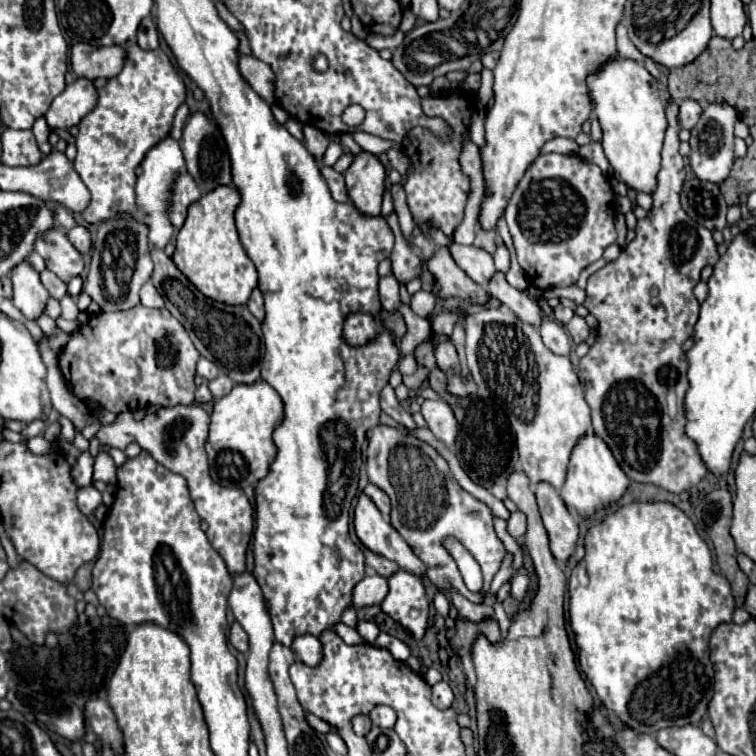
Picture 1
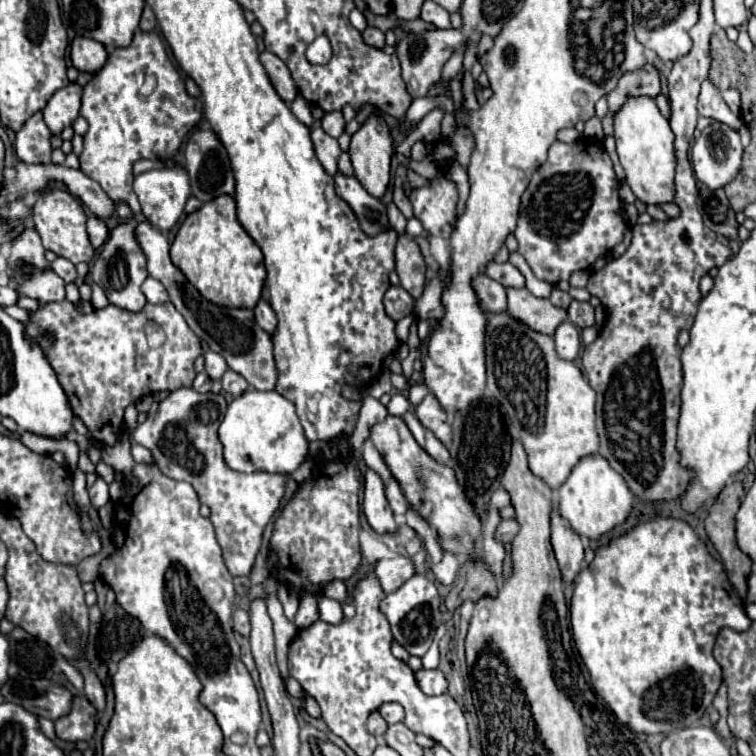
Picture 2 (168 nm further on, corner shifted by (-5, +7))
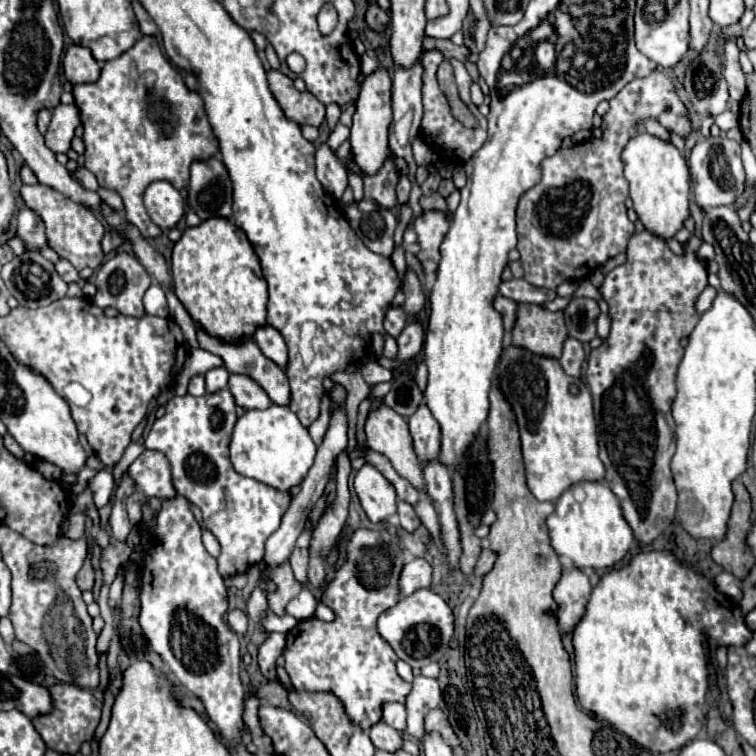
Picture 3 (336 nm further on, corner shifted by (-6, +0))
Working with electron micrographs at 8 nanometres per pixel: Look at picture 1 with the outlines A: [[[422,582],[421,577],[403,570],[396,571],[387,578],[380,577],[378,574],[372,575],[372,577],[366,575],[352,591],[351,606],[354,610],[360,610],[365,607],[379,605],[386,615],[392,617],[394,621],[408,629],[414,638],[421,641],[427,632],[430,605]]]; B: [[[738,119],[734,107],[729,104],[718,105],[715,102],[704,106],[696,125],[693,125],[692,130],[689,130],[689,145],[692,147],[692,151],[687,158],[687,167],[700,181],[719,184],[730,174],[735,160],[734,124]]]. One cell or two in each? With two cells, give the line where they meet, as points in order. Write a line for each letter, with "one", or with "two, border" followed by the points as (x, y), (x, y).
A: two, border (387, 578), (387, 593), (379, 605)
B: one

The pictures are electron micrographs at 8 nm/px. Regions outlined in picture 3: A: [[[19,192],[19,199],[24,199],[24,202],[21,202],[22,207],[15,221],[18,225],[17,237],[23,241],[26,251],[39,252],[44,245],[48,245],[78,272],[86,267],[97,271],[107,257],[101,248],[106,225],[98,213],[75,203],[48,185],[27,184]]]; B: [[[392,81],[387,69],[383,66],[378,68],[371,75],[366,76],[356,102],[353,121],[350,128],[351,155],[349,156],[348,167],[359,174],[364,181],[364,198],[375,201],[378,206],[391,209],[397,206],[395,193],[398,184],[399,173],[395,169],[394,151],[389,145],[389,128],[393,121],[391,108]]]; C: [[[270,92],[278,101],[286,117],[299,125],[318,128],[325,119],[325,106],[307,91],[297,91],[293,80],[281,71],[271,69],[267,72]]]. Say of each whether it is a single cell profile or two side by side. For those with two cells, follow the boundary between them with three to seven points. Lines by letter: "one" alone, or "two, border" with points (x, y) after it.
A: two, border (22, 205), (27, 206), (41, 220), (47, 244)
B: two, border (352, 155), (353, 162), (363, 172), (370, 175), (374, 174), (391, 155), (393, 156)
C: one

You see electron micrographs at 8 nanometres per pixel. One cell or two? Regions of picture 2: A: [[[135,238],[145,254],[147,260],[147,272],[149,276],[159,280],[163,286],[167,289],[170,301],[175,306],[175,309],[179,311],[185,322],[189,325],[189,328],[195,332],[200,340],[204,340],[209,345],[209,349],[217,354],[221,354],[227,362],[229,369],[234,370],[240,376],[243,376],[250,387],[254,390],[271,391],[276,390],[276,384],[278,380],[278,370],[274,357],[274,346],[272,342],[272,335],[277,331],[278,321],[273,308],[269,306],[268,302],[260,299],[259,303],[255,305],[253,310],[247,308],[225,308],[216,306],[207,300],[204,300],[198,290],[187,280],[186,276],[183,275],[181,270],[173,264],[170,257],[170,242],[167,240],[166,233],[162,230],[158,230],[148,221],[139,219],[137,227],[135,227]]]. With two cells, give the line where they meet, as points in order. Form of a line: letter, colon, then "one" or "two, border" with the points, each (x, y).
A: two, border (253, 310), (256, 323), (266, 333), (271, 335)

